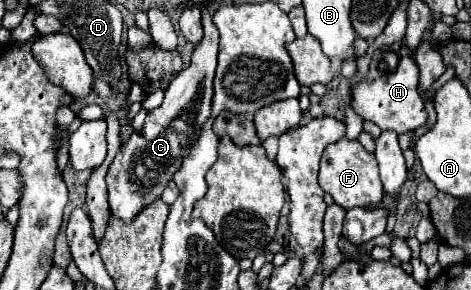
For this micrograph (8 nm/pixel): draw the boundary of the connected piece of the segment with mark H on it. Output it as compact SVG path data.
M403 42L389 44L373 54L367 78L353 88L353 108L363 120L371 120L381 130L395 130L397 134L417 130L427 122L419 90L419 68Z

